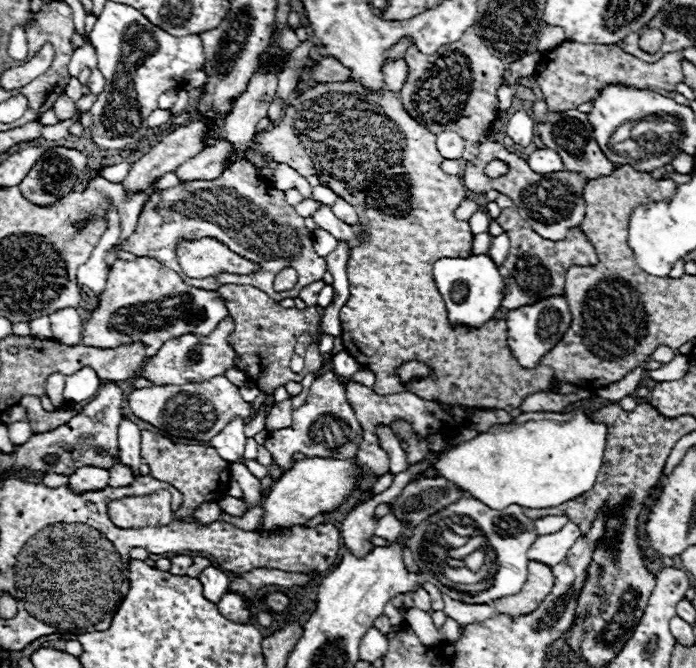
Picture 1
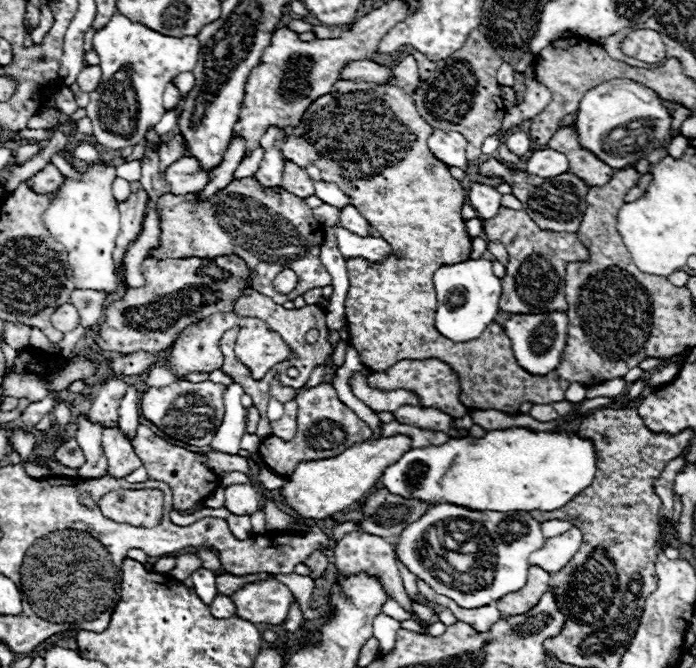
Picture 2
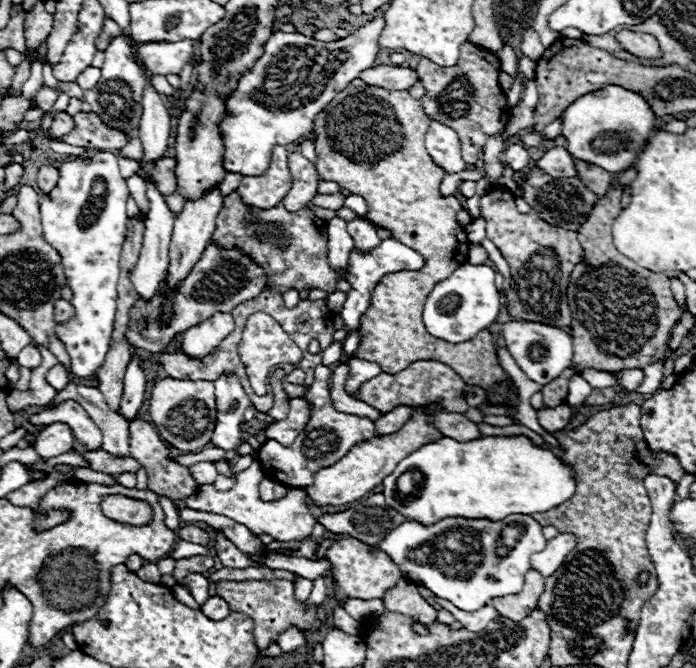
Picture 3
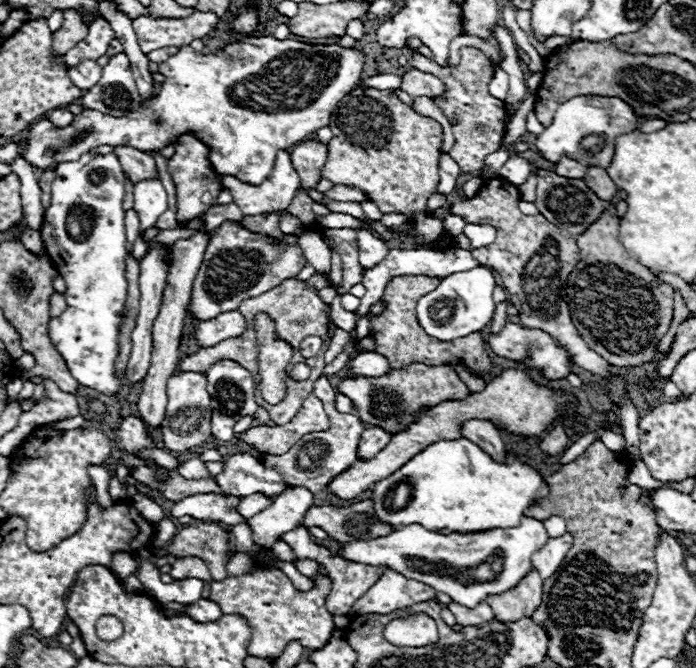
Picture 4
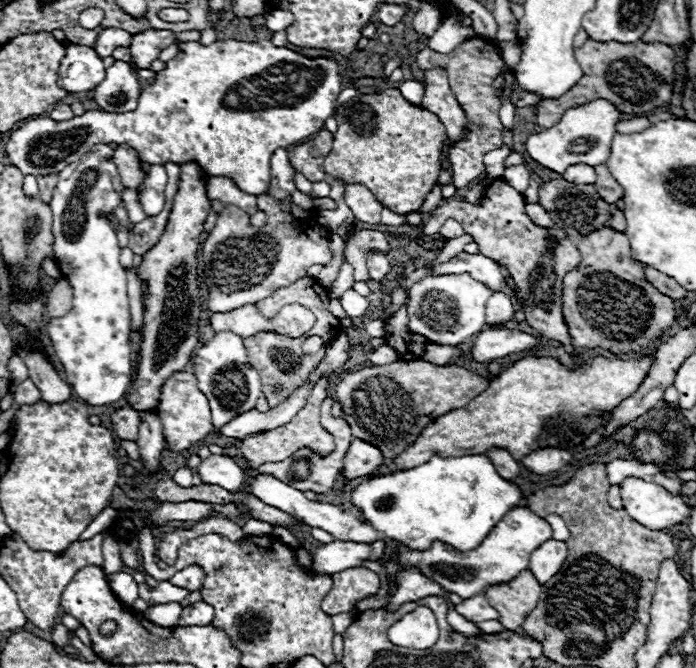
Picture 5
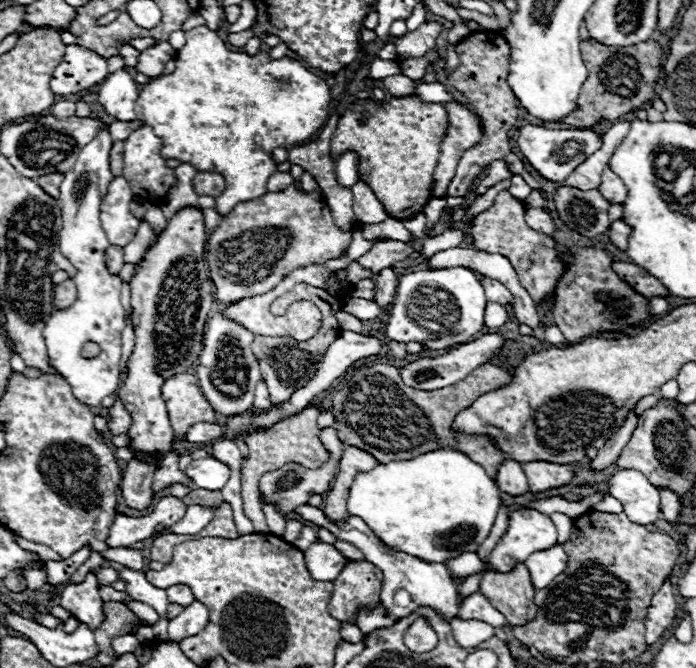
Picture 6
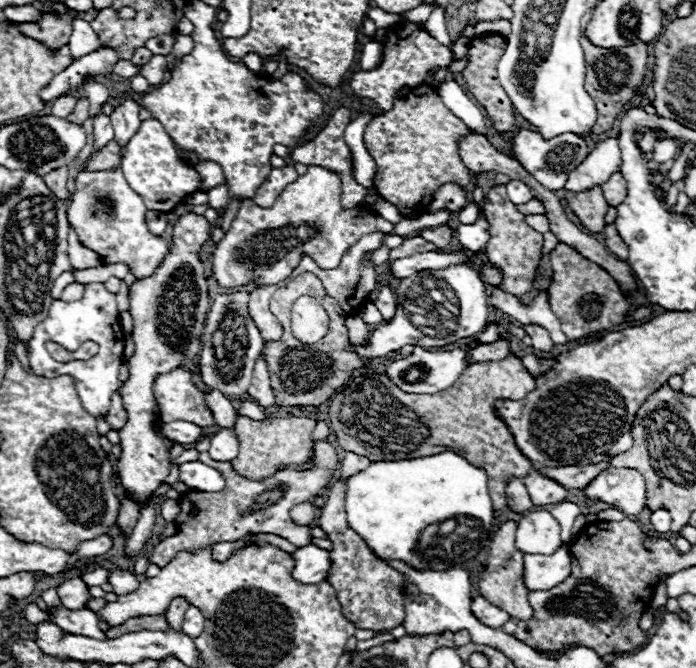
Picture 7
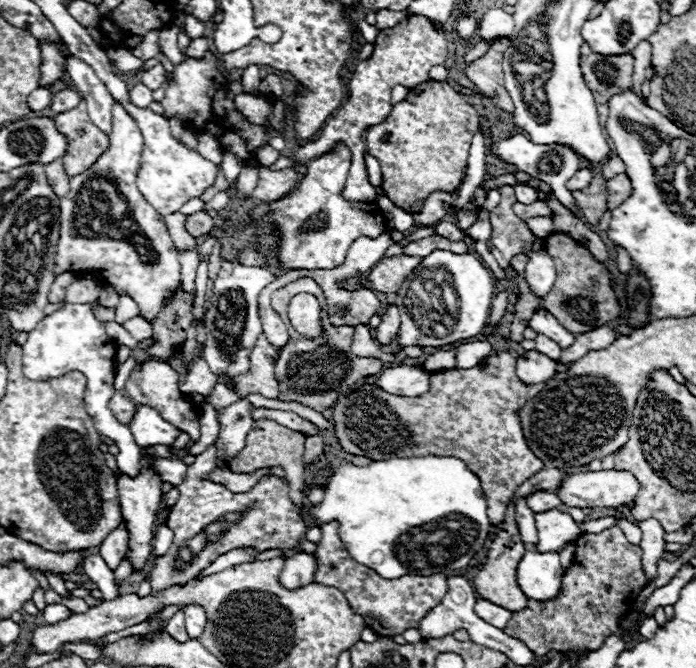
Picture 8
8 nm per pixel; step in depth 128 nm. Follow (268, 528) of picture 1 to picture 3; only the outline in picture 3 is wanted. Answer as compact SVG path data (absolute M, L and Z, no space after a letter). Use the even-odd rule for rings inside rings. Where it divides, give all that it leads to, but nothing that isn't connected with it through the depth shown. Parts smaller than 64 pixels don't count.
M416 412L410 418L410 422L406 422L398 432L392 432L392 434L382 436L382 438L370 438L368 442L358 442L350 450L350 454L340 458L336 464L328 466L328 468L320 468L318 474L314 474L314 484L304 486L304 492L316 506L350 504L350 502L366 496L366 492L370 492L374 486L382 484L386 474L390 474L390 470L394 470L394 466L402 458L406 458L406 454L412 454L414 450L428 444L430 440L434 442L434 440L440 440L440 438L442 438L442 434L434 426L426 424L424 414Z

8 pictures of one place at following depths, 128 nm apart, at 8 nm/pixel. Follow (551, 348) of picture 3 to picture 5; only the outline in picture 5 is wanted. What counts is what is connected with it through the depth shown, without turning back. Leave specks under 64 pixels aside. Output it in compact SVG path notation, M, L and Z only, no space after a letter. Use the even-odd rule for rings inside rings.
M492 326L482 334L478 334L478 338L474 340L470 350L470 360L488 362L488 360L496 360L496 358L504 358L510 354L536 348L540 344L542 342L532 334L520 330L508 330L502 326Z

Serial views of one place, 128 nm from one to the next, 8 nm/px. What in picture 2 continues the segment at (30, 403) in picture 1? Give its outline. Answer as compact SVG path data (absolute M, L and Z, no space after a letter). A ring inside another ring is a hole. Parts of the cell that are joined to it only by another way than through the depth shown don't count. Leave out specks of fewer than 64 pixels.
M8 376L2 384L4 396L14 396L14 398L26 398L30 402L38 402L48 396L48 390L44 382L38 382L38 378L26 378L26 376Z

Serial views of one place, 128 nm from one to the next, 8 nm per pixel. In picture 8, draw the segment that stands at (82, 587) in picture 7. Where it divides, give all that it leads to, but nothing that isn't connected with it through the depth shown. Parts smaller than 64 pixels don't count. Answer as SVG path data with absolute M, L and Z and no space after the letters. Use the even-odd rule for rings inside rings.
M46 574L46 578L48 578L48 584L50 584L50 588L52 588L54 592L58 592L62 598L72 598L72 594L68 594L68 588L66 588L66 584L64 584L64 580L62 580L60 576L56 576L56 574Z

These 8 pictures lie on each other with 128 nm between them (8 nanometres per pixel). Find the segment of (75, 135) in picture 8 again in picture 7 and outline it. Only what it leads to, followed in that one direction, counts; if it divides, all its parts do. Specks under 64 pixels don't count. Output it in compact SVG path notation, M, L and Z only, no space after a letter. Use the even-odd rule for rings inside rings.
M80 98L80 100L76 102L74 112L70 114L70 120L72 120L72 122L78 122L78 124L84 124L84 120L88 118L88 114L90 114L90 104L88 104L86 98ZM114 140L110 142L110 146L100 150L92 158L88 158L84 170L114 170L118 166L120 166L120 148L118 142Z

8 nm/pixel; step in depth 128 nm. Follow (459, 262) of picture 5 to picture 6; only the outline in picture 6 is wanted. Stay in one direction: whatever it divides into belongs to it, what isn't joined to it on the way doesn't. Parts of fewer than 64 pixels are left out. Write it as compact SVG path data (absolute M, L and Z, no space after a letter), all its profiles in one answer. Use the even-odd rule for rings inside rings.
M480 276L482 280L482 286L486 290L486 298L488 300L494 300L494 302L500 302L500 304L506 304L506 306L512 306L512 294L508 292L508 288L504 284L500 284L498 280L492 280L488 276Z

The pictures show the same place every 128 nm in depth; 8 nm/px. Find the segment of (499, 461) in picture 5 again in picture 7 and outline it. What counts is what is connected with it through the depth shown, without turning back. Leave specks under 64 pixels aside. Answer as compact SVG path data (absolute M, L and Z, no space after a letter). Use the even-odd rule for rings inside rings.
M512 476L508 486L506 486L506 498L508 498L508 506L514 512L524 512L524 510L530 510L534 506L530 496L528 496L528 490L526 490L524 482L516 476Z

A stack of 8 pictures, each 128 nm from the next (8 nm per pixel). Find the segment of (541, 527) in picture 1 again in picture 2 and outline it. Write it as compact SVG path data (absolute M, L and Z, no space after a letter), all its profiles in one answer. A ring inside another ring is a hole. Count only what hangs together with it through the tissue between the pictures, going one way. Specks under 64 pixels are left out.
M546 520L540 526L542 526L542 532L544 532L544 538L552 538L556 534L566 532L572 524L570 522L564 522L564 520Z

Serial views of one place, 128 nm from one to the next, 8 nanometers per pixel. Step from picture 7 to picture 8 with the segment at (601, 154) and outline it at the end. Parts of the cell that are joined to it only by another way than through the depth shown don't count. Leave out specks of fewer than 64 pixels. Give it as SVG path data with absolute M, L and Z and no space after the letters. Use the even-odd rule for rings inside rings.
M612 154L612 156L608 156L602 164L600 164L600 174L602 174L602 178L606 178L606 180L610 180L610 178L614 178L616 174L624 174L626 172L626 168L624 168L624 162L616 156L616 154ZM580 168L568 182L566 182L566 188L568 190L582 190L582 188L586 188L588 184L590 184L590 180L594 178L594 174L592 174L592 168Z

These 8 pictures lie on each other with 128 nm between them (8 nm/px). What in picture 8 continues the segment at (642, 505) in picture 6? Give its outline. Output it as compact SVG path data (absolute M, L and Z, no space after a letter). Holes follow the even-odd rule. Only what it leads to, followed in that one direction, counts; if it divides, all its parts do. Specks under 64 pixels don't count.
M600 470L570 474L558 490L558 496L564 504L576 508L618 508L632 506L638 492L640 482L634 474L624 470Z

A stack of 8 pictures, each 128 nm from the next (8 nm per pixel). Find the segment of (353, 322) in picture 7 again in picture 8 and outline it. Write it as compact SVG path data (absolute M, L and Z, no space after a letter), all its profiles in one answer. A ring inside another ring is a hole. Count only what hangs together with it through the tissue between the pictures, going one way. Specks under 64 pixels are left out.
M358 324L354 328L354 342L350 348L352 354L356 356L372 356L372 358L380 358L382 362L394 362L394 354L386 354L380 350L380 344L372 338L370 328L364 324Z

